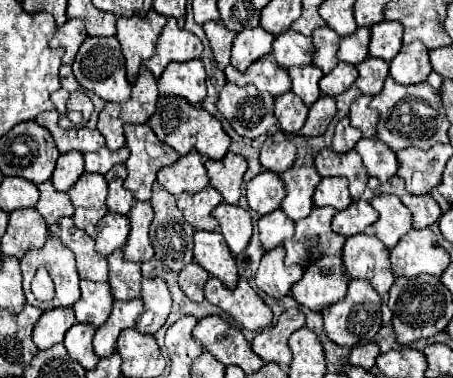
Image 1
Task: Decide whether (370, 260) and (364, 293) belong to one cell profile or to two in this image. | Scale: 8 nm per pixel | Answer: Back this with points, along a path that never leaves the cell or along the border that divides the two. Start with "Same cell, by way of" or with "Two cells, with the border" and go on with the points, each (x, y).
Two cells, with the border (351, 279), (367, 280), (376, 289), (376, 292), (380, 295), (380, 298), (382, 299), (382, 324)

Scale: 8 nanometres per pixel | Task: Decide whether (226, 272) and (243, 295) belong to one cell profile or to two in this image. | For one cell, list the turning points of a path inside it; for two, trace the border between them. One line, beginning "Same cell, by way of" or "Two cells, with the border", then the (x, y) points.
Two cells, with the border (209, 277), (214, 277), (218, 280), (221, 280), (222, 284), (226, 288), (228, 288), (228, 290), (234, 289), (237, 286), (239, 277)

